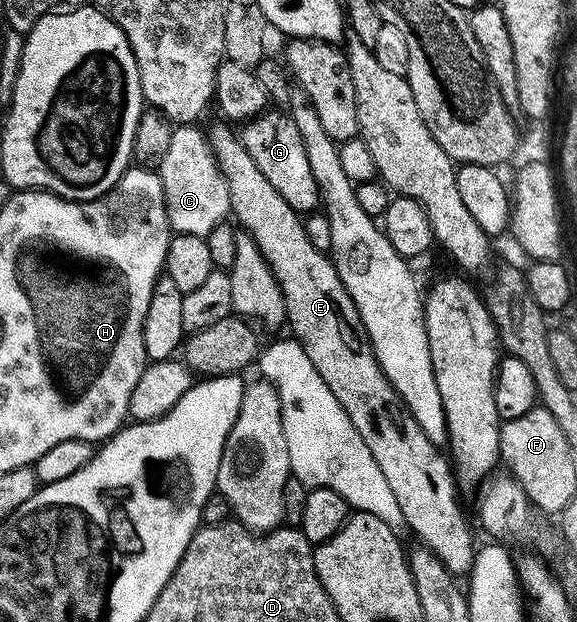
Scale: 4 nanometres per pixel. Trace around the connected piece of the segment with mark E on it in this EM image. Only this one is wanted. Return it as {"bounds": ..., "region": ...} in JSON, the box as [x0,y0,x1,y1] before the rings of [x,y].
{"bounds":[207,123,475,577],"region":[[[220,123],[208,129],[207,135],[213,157],[229,183],[229,207],[232,215],[237,215],[236,223],[259,246],[283,290],[285,318],[287,328],[293,331],[290,332],[292,339],[303,346],[303,352],[311,358],[315,370],[319,370],[319,377],[335,394],[370,448],[412,534],[414,532],[421,539],[418,541],[441,559],[454,577],[464,577],[472,570],[475,545],[473,532],[457,501],[459,489],[446,453],[423,434],[413,415],[397,397],[391,382],[387,382],[373,347],[369,345],[369,335],[365,333],[359,310],[355,310],[351,294],[347,294],[337,277],[332,259],[307,242],[302,217],[286,202],[283,194],[263,178],[263,170],[251,162],[238,133],[232,132],[228,123]]]}

